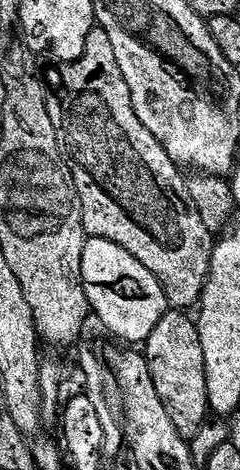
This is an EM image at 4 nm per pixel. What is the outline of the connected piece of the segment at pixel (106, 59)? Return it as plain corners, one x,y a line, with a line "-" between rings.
93,27
86,37
86,49
82,57
47,72
46,90
50,121
54,121
54,133
58,137
60,152
68,162
74,185
82,205
84,230
91,238
114,241
122,245
162,285
168,306
172,309
192,309
199,304
206,277
210,273
210,257
214,246
214,232
202,225
202,213
194,209
190,201
188,179
181,168
166,153
164,146
156,140
154,133
142,125
132,104
130,89
118,61
114,57
114,45
106,37
106,29

